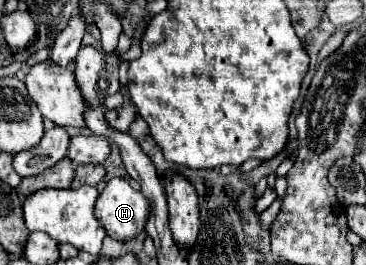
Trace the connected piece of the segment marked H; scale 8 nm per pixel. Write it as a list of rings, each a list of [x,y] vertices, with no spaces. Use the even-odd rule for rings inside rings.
[[[110,179],[96,201],[96,217],[114,239],[128,241],[144,231],[150,203],[124,179]]]

